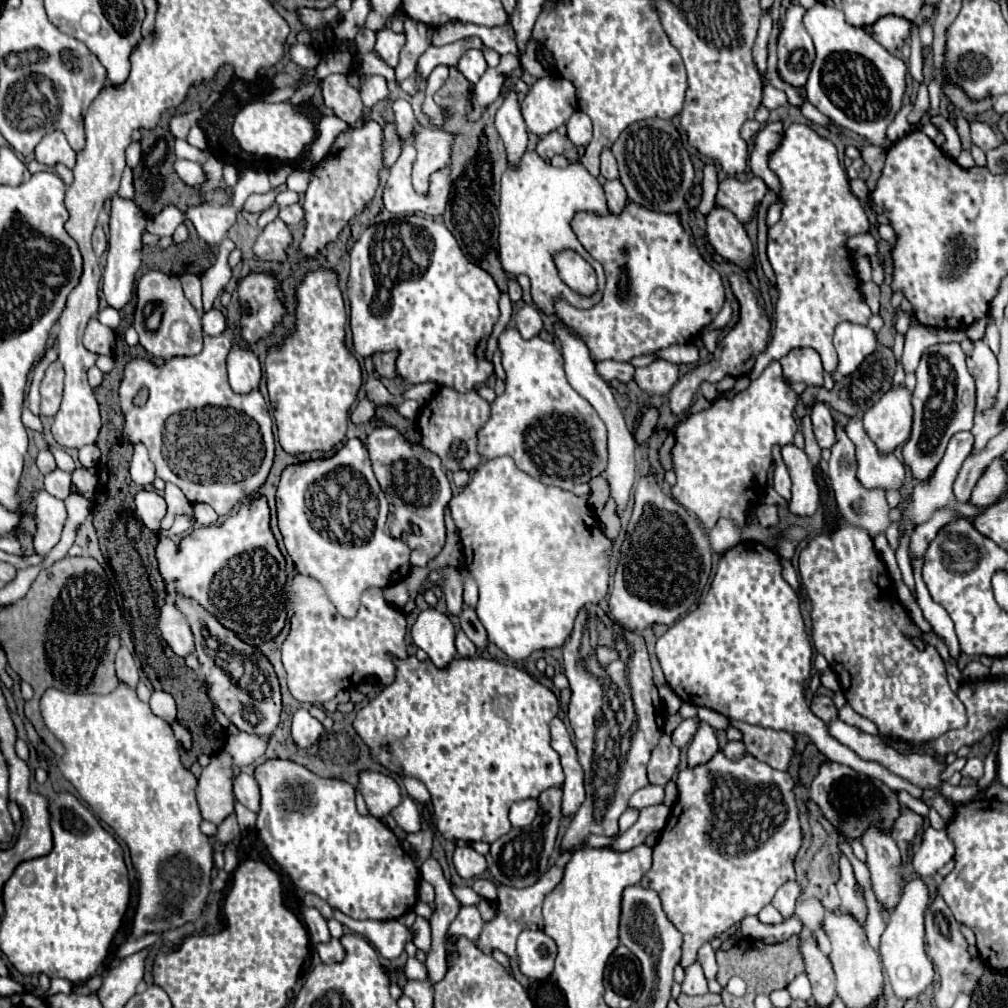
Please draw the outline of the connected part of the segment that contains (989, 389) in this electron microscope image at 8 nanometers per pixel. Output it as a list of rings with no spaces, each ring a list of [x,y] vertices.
[[[984,339],[972,341],[974,349],[966,355],[966,365],[976,381],[976,409],[984,411],[994,405],[998,391],[998,361]]]

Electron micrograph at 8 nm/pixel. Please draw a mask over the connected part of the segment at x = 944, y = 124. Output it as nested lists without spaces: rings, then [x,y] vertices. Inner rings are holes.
[[[938,115],[938,117],[934,117],[934,125],[938,125],[940,129],[942,129],[942,133],[946,135],[946,143],[942,145],[942,151],[950,157],[950,159],[958,159],[958,155],[960,155],[960,151],[962,151],[962,147],[960,147],[960,137],[958,137],[958,133],[956,133],[956,129],[948,123],[948,119],[944,119],[942,115]]]

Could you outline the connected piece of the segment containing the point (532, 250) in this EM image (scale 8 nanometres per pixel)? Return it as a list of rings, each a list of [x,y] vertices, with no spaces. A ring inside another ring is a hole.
[[[532,151],[532,153],[524,153],[516,167],[508,167],[504,171],[502,189],[500,189],[500,209],[498,209],[500,261],[506,273],[512,275],[524,273],[530,277],[532,299],[548,315],[554,313],[554,301],[558,297],[566,299],[574,307],[584,307],[584,309],[594,307],[602,299],[604,271],[600,263],[596,263],[596,259],[592,259],[588,251],[584,251],[582,243],[576,239],[570,227],[570,221],[576,211],[590,211],[596,215],[606,215],[608,211],[602,185],[598,183],[596,177],[588,173],[588,169],[582,163],[570,163],[568,167],[558,169],[544,163],[544,159],[540,159],[540,155]],[[562,249],[574,249],[584,261],[588,261],[594,267],[598,277],[596,293],[584,297],[572,291],[570,287],[566,287],[566,283],[562,283],[554,265],[554,253]]]

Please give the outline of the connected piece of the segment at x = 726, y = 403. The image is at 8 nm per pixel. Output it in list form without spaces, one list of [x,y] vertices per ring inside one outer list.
[[[772,361],[772,363],[762,371],[762,375],[760,375],[758,379],[754,379],[744,391],[736,393],[732,399],[720,397],[720,399],[716,399],[716,401],[712,403],[710,409],[690,415],[684,423],[680,423],[680,425],[676,427],[676,445],[674,445],[674,449],[672,449],[672,457],[674,457],[674,467],[676,467],[674,471],[676,471],[678,481],[676,481],[676,485],[672,487],[674,499],[676,499],[680,505],[684,505],[690,513],[694,513],[694,515],[702,521],[702,525],[704,525],[706,529],[712,529],[720,517],[730,517],[730,519],[734,519],[740,527],[744,527],[744,525],[746,525],[746,517],[748,517],[748,509],[750,509],[754,503],[760,503],[760,499],[764,497],[766,473],[768,473],[768,467],[770,467],[770,463],[772,463],[772,447],[774,447],[774,445],[784,446],[793,442],[796,429],[798,429],[798,425],[796,425],[796,421],[794,421],[794,407],[796,407],[796,403],[798,403],[798,401],[796,401],[796,393],[794,393],[794,391],[788,387],[788,383],[784,381],[780,363],[778,363],[778,361]]]

